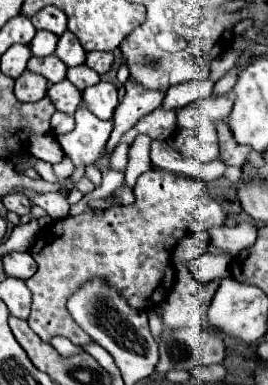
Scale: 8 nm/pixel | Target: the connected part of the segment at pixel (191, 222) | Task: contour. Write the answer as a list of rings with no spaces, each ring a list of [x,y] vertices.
[[[151,169],[137,179],[133,193],[133,205],[111,207],[101,211],[101,215],[85,211],[39,231],[31,247],[39,269],[25,283],[33,295],[27,323],[43,341],[63,335],[75,345],[91,343],[91,337],[81,333],[83,329],[69,317],[65,303],[77,291],[77,285],[95,275],[105,277],[117,287],[135,309],[149,309],[153,303],[161,303],[175,279],[171,255],[173,260],[173,251],[181,237],[225,225],[221,204],[207,192],[207,185],[195,177]]]

